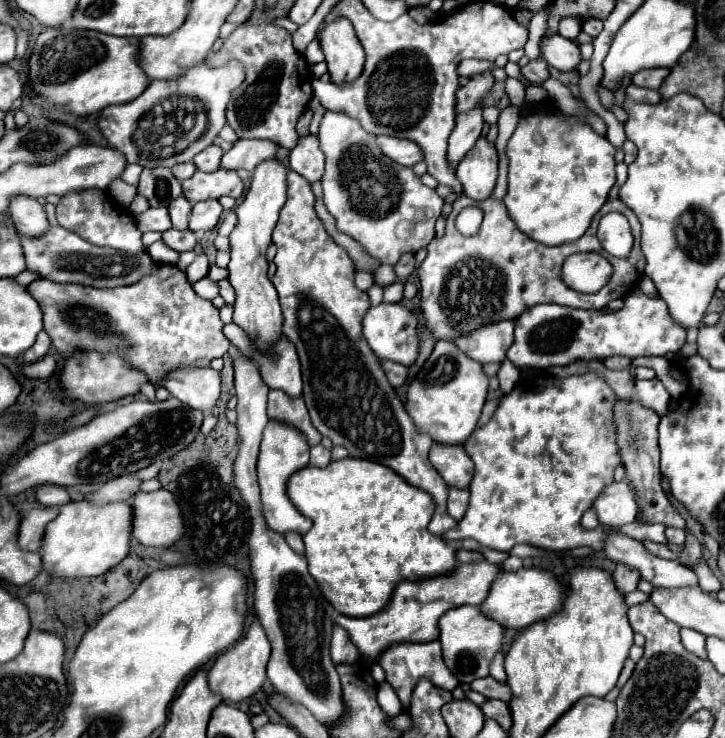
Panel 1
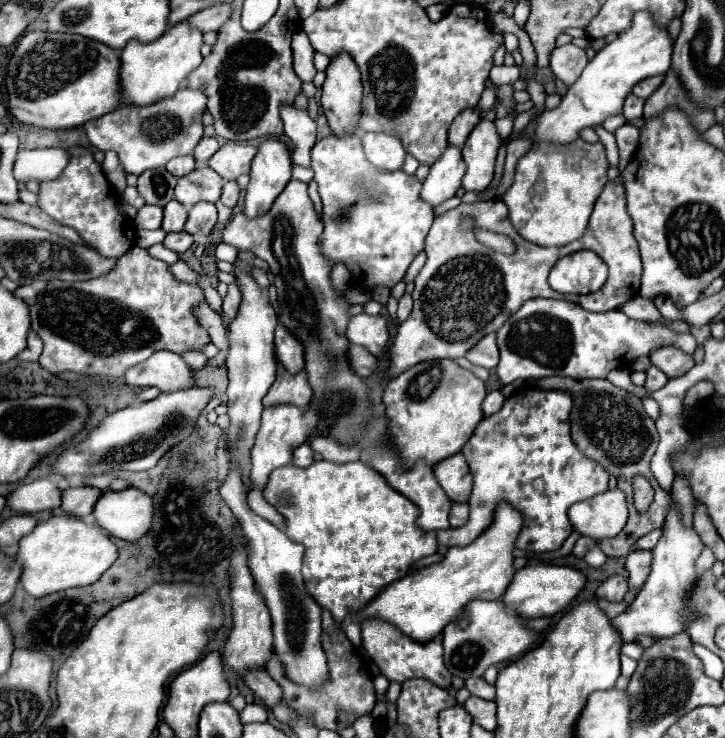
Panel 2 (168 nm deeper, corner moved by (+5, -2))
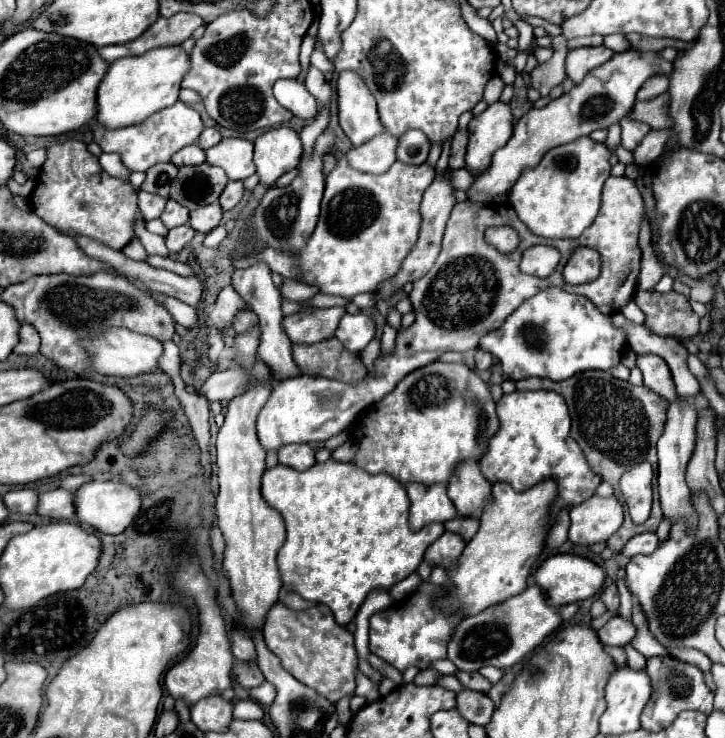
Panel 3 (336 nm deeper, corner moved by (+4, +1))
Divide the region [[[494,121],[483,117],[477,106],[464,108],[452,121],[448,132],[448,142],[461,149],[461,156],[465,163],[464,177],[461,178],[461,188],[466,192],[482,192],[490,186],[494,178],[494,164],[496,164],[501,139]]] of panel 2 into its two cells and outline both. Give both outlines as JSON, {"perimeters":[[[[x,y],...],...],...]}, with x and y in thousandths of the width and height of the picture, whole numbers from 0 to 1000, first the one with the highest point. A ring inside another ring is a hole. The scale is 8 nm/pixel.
{"perimeters":[[[[658,144],[640,146],[623,164],[618,179],[618,192],[626,198],[637,202],[639,195],[643,194],[646,183],[666,160],[665,153]]],[[[666,159],[639,195],[636,211],[641,221],[641,234],[636,241],[636,255],[643,260],[665,260],[681,241],[681,222],[691,198],[684,175],[680,163]]]]}

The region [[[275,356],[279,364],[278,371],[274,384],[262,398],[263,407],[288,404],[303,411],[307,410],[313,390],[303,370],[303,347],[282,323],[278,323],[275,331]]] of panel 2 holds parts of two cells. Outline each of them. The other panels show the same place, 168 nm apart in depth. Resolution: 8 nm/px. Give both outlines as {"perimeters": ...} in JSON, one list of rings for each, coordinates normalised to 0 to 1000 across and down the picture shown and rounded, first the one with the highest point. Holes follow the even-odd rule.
{"perimeters":[[[[383,438],[379,449],[379,482],[382,492],[399,507],[407,508],[421,499],[417,466],[389,438]]],[[[383,495],[379,518],[361,539],[361,549],[374,551],[397,547],[421,557],[428,550],[430,538],[432,528],[419,501],[404,508]]]]}

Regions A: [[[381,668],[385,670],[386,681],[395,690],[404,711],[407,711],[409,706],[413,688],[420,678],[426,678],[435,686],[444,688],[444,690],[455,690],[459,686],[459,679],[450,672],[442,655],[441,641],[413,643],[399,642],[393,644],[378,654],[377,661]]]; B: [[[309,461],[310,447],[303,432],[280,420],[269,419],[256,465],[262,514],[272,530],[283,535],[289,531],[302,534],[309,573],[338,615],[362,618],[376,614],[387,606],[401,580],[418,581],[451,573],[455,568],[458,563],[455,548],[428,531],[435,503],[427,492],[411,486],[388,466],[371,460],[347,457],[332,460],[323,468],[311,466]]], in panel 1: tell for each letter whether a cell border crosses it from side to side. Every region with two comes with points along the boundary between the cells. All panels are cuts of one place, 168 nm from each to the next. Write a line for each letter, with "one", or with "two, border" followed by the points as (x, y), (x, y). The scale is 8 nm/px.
A: one
B: two, border (308, 465), (297, 469), (286, 480), (286, 496), (311, 522), (310, 528), (302, 534)

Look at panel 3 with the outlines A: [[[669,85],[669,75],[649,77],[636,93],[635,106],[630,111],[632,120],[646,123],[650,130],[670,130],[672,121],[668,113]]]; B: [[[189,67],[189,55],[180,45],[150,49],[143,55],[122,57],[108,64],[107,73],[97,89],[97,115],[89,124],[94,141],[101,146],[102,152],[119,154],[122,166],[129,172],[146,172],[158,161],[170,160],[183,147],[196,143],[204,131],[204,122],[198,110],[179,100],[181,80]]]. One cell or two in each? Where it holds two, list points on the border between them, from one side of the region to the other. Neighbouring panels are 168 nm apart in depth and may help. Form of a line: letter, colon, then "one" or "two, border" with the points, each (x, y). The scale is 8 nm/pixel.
A: two, border (667, 92), (647, 100), (636, 101)
B: two, border (178, 100), (160, 108), (139, 123), (121, 128), (103, 127), (93, 120)

